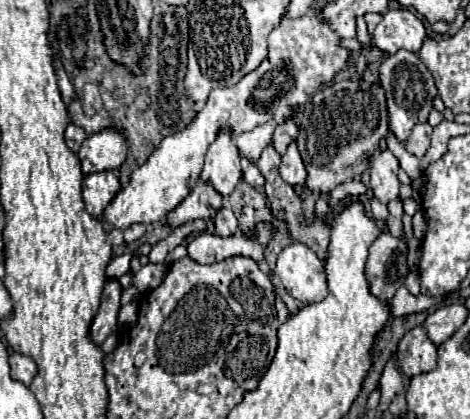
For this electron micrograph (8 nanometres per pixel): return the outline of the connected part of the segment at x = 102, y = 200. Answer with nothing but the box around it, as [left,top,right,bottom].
[82,172,120,218]

